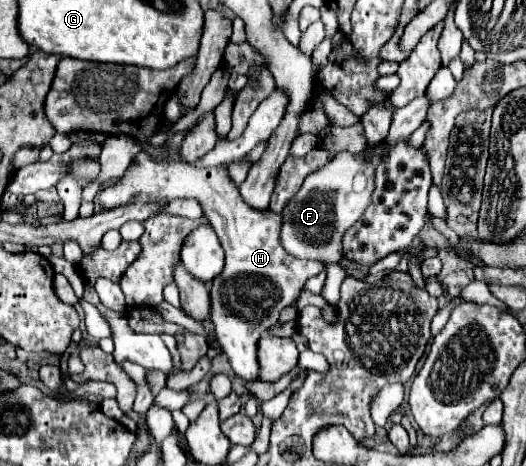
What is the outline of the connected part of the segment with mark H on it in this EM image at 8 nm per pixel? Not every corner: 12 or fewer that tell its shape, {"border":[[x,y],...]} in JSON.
{"border":[[140,152],[104,208],[196,198],[226,252],[212,322],[234,372],[324,270],[280,246],[280,214],[246,206],[226,168]]}

